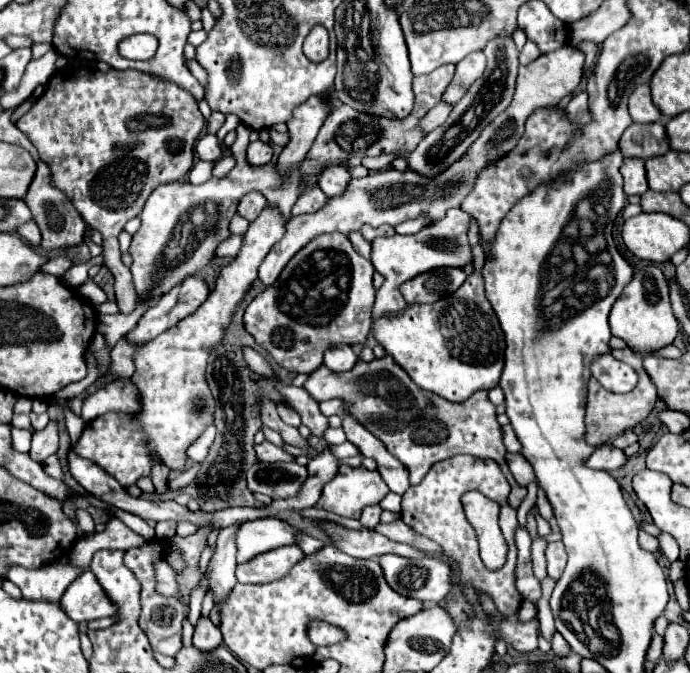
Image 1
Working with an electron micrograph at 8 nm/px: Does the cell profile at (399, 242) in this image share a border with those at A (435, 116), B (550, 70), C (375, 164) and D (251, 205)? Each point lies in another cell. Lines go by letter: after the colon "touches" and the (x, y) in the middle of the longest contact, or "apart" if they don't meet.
A: apart
B: touches (446, 212)
C: apart
D: apart

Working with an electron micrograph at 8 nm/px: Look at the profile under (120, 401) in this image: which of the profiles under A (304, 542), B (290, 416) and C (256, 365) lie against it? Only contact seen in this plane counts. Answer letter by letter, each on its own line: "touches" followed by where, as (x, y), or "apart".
A: apart
B: apart
C: apart

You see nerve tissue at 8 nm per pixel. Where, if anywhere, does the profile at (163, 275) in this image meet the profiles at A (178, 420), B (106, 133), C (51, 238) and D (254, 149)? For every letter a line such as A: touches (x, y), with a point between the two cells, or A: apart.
A: touches (280, 210)
B: touches (155, 189)
C: apart
D: touches (251, 163)

